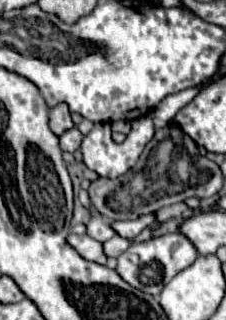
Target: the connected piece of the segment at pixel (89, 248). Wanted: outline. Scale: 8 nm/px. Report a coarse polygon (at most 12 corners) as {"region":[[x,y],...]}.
{"region":[[69,235],[67,241],[85,257],[105,265],[103,243],[89,235]]}

